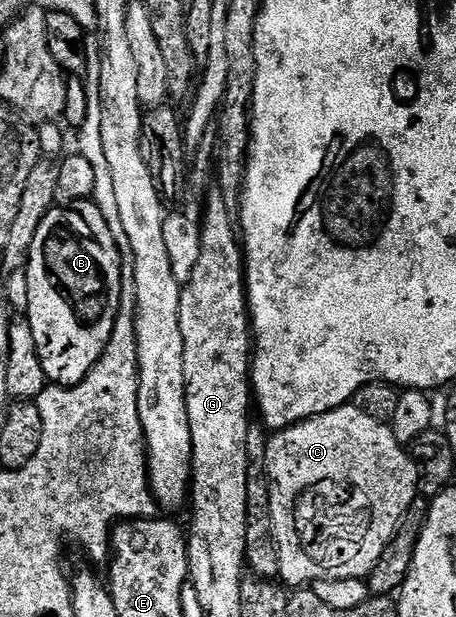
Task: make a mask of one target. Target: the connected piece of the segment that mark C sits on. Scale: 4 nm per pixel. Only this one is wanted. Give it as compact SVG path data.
M352 405L337 407L328 413L320 413L316 417L306 419L286 427L282 431L273 432L266 441L266 477L270 481L270 525L274 529L274 543L278 546L278 570L281 582L287 588L298 589L303 585L313 585L321 579L347 579L356 577L366 579L370 570L380 561L387 545L393 541L406 510L419 498L418 467L414 464L411 452L392 433L389 423L376 421L376 417L368 417L368 413L360 413Z

